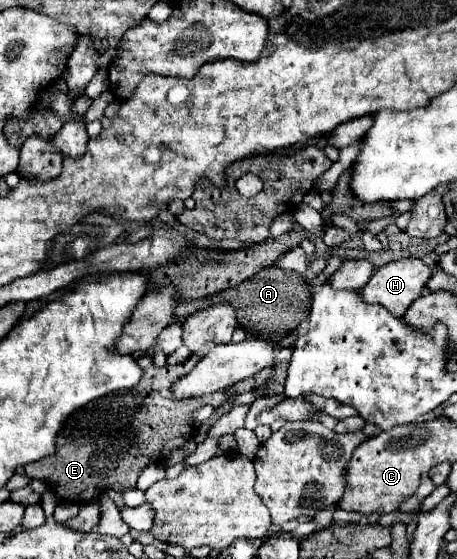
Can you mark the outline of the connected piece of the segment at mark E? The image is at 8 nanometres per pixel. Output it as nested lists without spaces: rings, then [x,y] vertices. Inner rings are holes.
[[[194,353],[180,365],[156,367],[152,359],[140,357],[144,367],[144,377],[138,385],[126,391],[116,391],[92,401],[88,407],[76,411],[72,419],[66,421],[62,435],[58,437],[58,449],[40,461],[28,463],[18,473],[32,479],[46,481],[58,497],[72,503],[96,501],[106,489],[118,493],[136,487],[136,479],[148,465],[162,465],[162,461],[174,451],[184,447],[192,439],[192,425],[188,417],[204,405],[220,407],[228,401],[234,391],[218,391],[214,395],[176,399],[172,393],[174,383],[190,373],[194,365],[204,357],[204,353]]]

